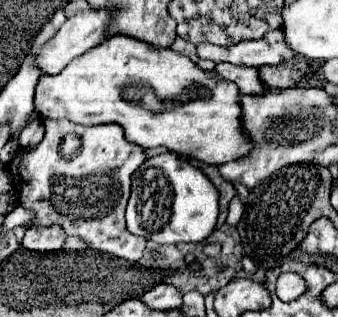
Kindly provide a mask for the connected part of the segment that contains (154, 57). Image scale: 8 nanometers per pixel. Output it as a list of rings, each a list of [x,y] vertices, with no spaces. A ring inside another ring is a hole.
[[[120,34],[72,60],[60,74],[42,74],[34,94],[34,110],[40,118],[66,118],[82,126],[118,124],[124,128],[126,140],[142,148],[164,146],[170,152],[192,156],[206,164],[220,164],[230,162],[240,154],[248,154],[248,138],[244,138],[244,132],[240,130],[240,106],[236,98],[240,98],[240,92],[234,82],[228,82],[214,72],[204,74],[204,70],[196,70],[196,64],[180,52],[156,48],[148,42]],[[140,82],[150,84],[158,98],[178,98],[184,90],[192,90],[192,86],[204,86],[204,94],[192,98],[192,102],[184,102],[184,106],[150,112],[144,106],[122,98],[124,86]]]

